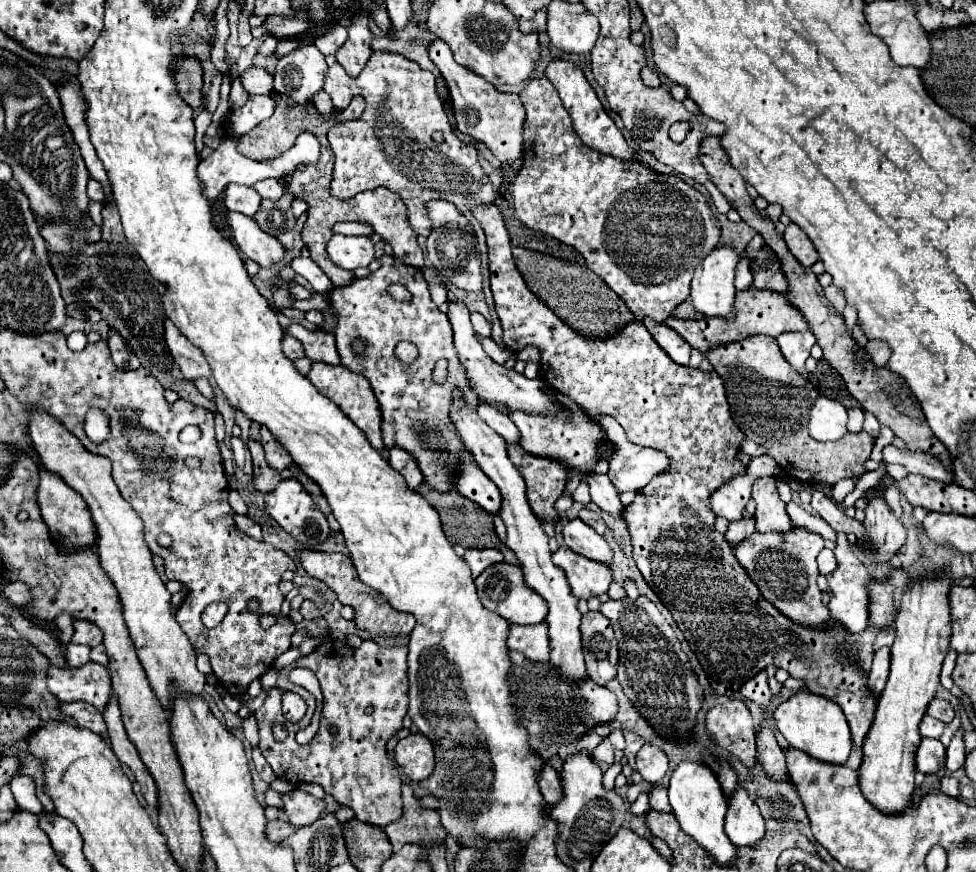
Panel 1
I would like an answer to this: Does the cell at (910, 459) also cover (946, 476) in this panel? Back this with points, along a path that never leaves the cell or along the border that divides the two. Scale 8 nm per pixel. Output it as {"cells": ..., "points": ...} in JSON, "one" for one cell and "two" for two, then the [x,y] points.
{"cells":"one","points":[[928,470]]}

